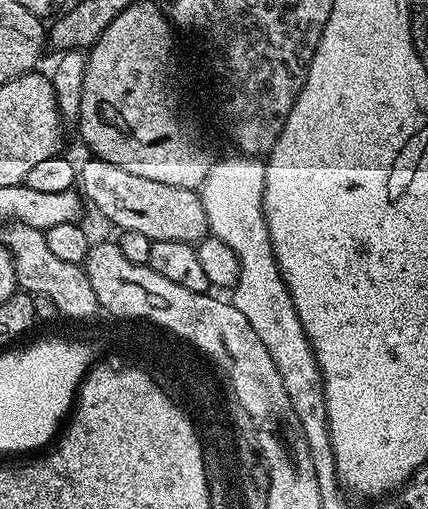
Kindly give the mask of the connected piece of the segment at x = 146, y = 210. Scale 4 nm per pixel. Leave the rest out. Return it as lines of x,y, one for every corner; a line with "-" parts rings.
89,158
85,165
80,165
79,188
84,199
97,207
98,214
118,224
121,232
139,230
139,234
147,234
147,238
152,240
192,245
210,235
203,202
192,188
151,182
151,178
142,178
139,174
131,174
111,162
96,158

